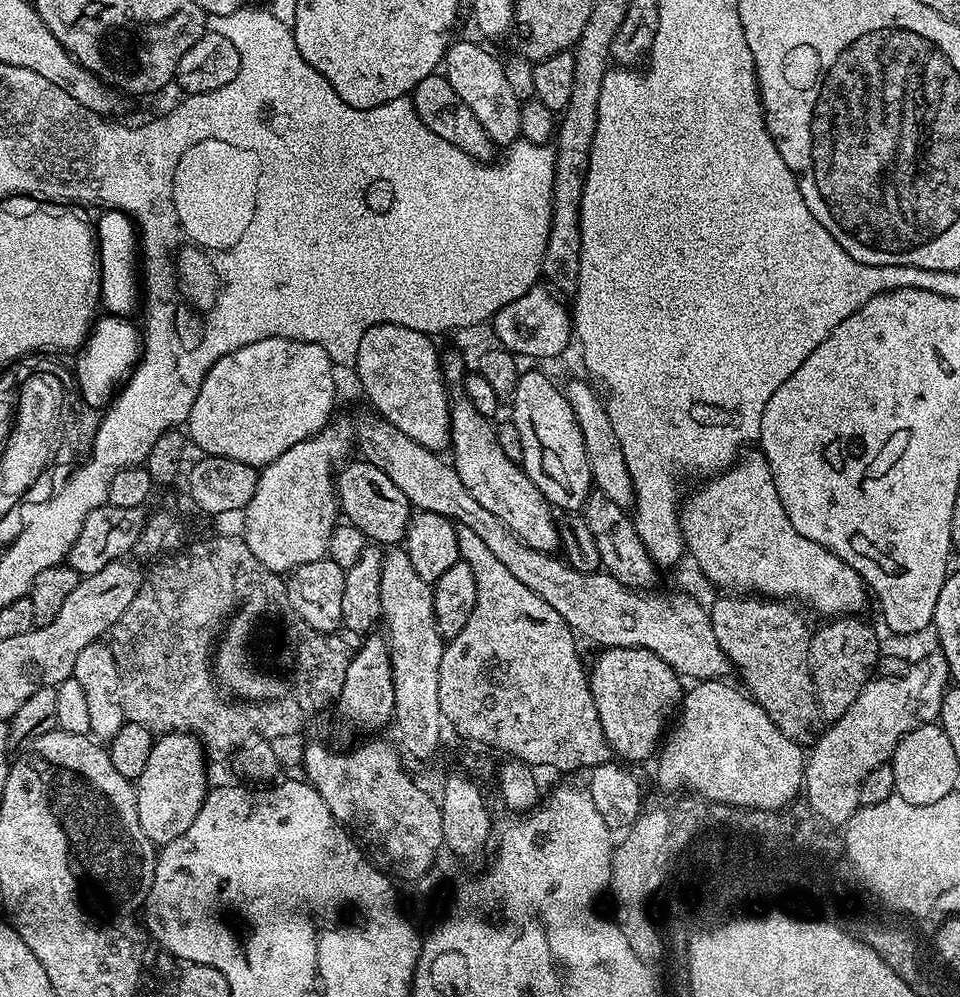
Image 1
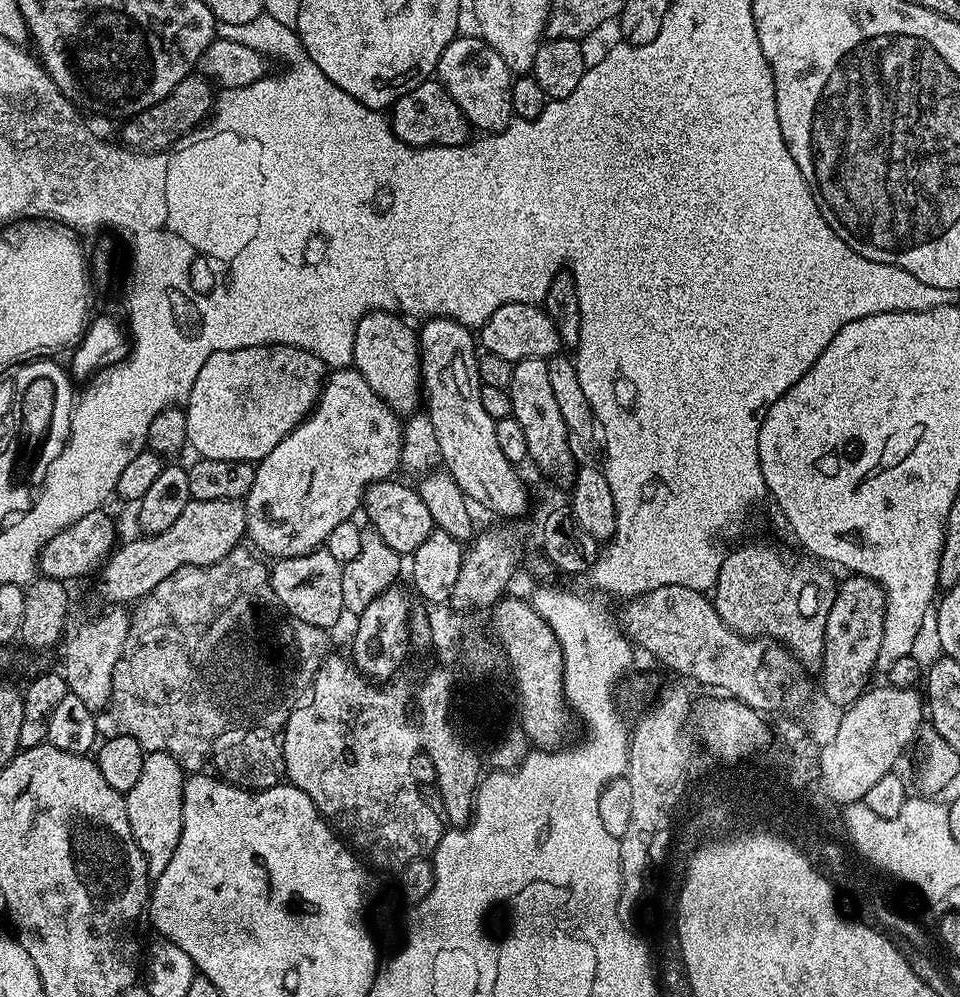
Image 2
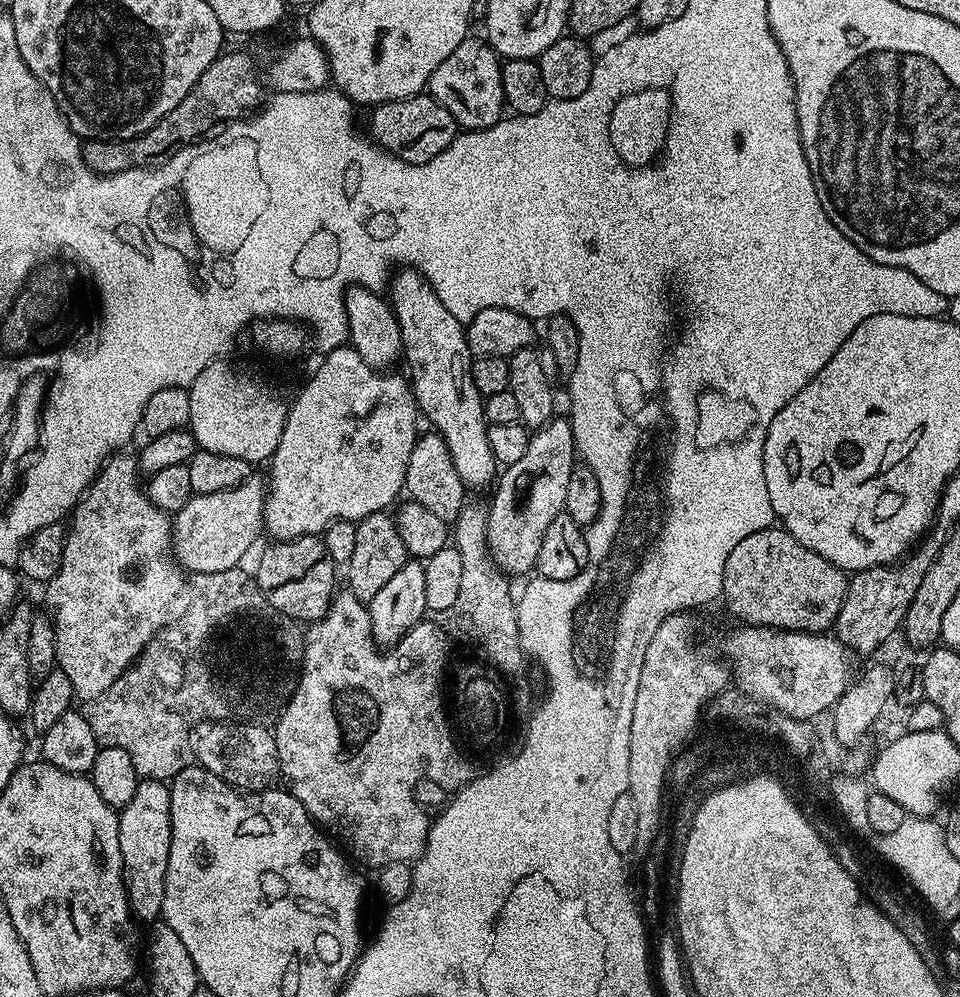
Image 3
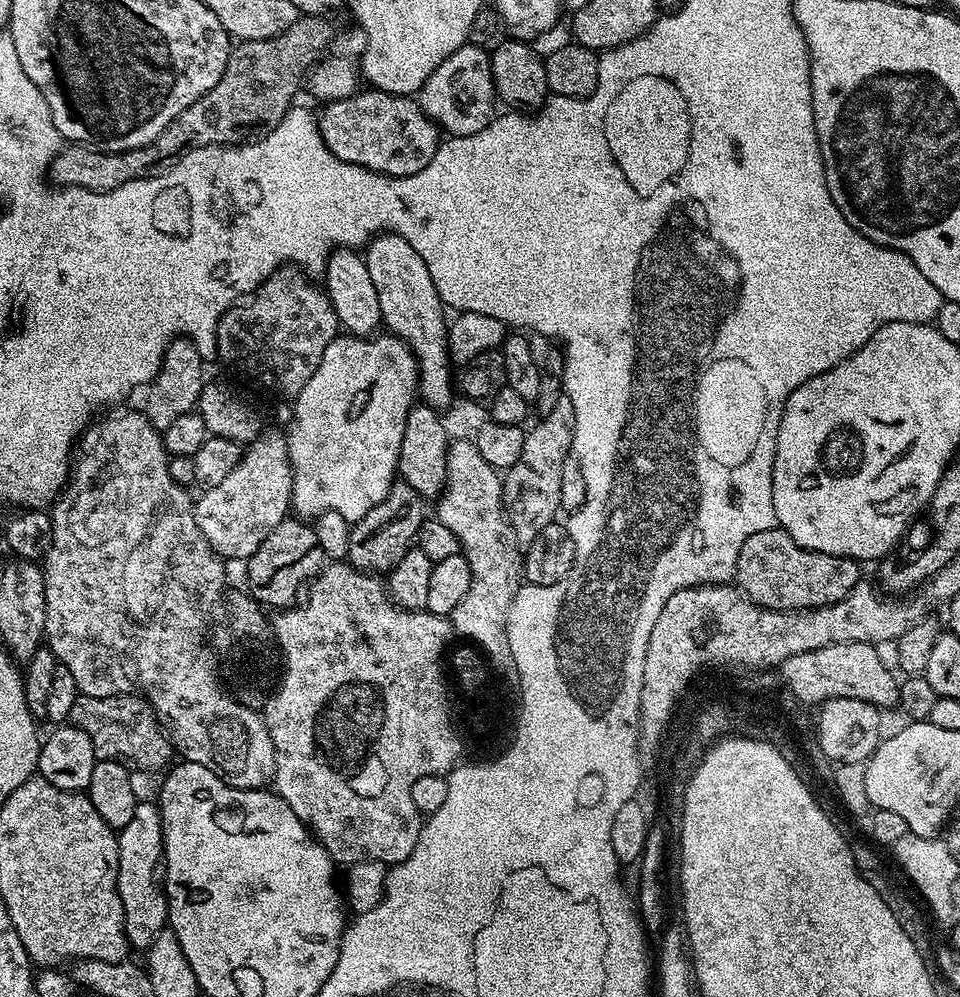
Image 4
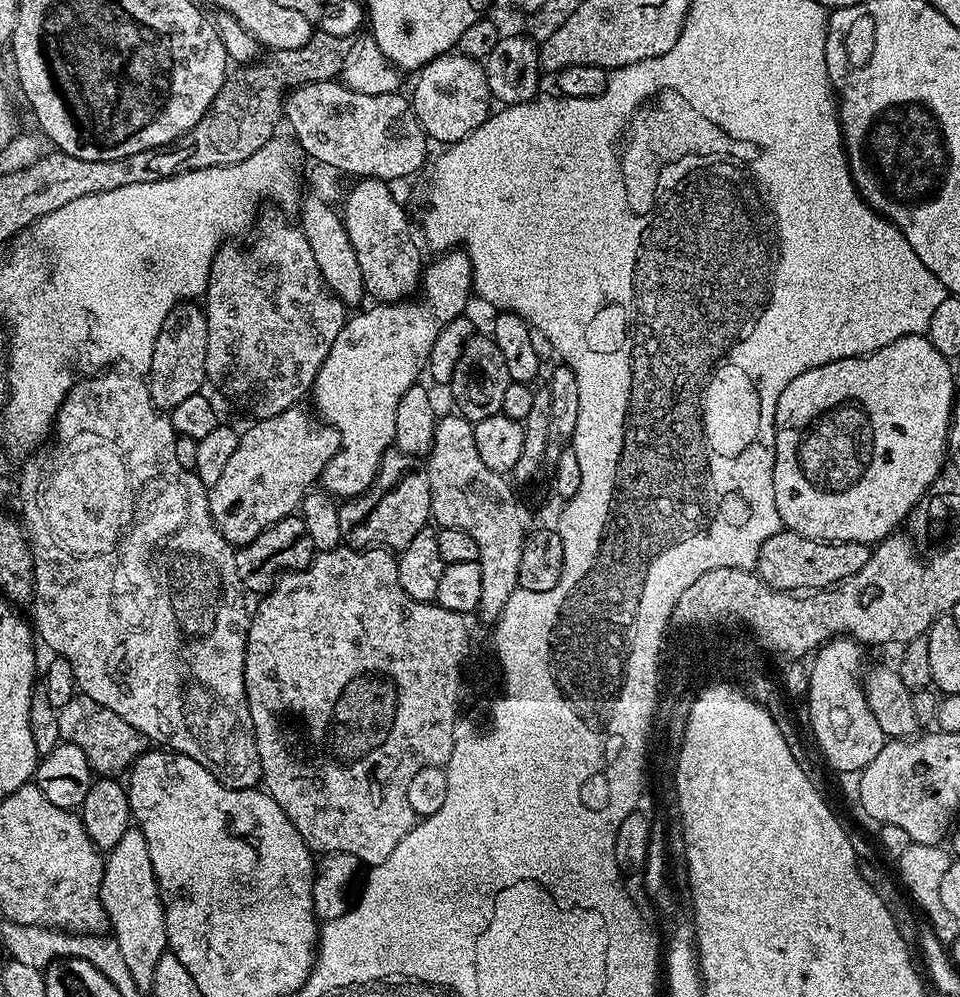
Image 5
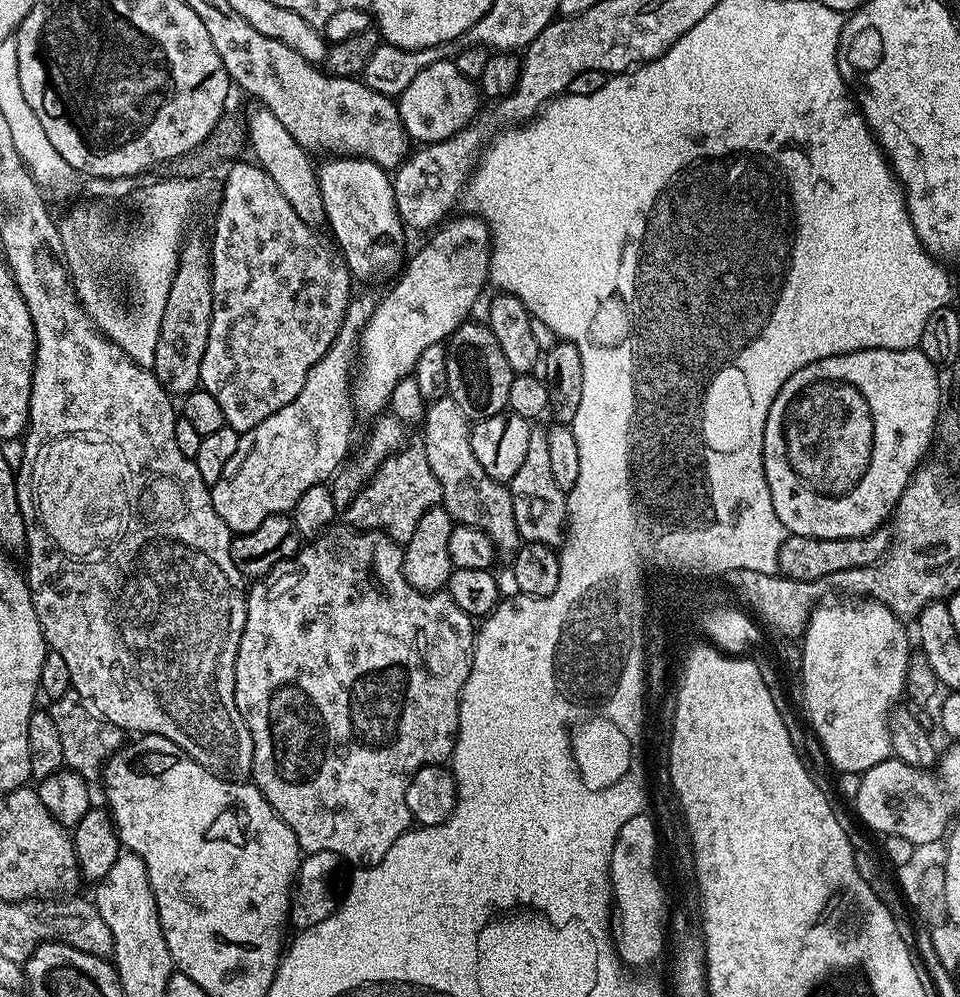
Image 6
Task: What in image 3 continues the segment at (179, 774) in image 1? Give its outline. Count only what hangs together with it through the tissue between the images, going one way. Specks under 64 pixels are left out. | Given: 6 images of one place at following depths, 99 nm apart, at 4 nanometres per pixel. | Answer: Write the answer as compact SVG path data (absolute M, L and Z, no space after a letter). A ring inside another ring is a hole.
M141 779L138 790L134 790L134 798L130 798L128 805L118 812L118 846L122 846L124 889L128 891L128 907L137 921L155 922L161 919L172 837L168 790L169 785L165 781Z

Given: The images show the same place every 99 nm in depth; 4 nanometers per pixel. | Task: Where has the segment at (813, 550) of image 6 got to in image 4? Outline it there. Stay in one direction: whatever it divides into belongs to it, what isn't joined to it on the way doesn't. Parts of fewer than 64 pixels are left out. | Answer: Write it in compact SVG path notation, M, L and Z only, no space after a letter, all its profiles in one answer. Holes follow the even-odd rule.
M777 526L762 530L762 534L750 534L750 538L742 542L734 584L758 606L797 612L803 608L821 608L844 600L862 578L860 564L859 559L850 556L831 556L806 550L798 546L788 532Z

